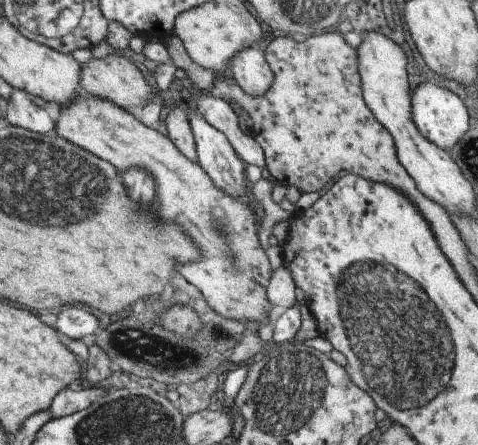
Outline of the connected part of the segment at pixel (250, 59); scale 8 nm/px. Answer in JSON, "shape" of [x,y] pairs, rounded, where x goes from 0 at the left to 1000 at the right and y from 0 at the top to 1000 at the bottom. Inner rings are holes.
{"shape":[[[523,103],[490,126],[487,173],[529,216],[554,216],[575,189],[577,166],[561,137],[559,117]]]}

